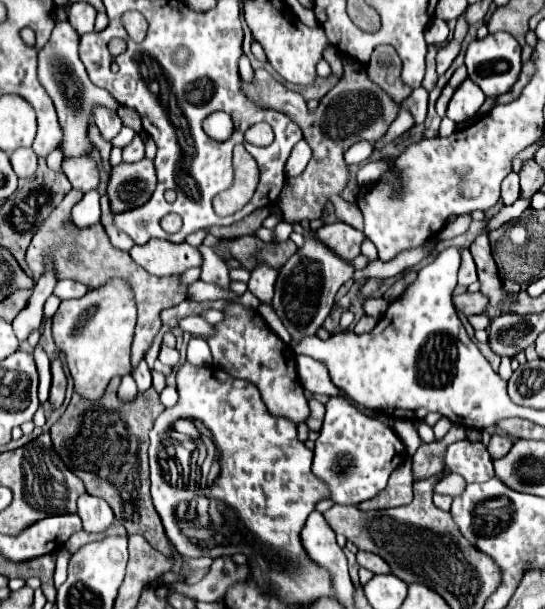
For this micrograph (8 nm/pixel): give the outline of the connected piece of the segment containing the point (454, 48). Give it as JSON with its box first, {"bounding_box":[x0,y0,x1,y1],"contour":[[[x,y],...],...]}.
{"bounding_box":[437,17,467,75],"contour":[[[461,17],[461,19],[457,21],[457,27],[455,27],[455,33],[453,33],[453,39],[451,39],[451,41],[449,41],[449,43],[437,53],[437,73],[439,73],[439,75],[443,75],[443,73],[451,67],[453,59],[459,55],[461,41],[463,41],[465,33],[467,33],[467,27],[465,27],[465,19]]]}

